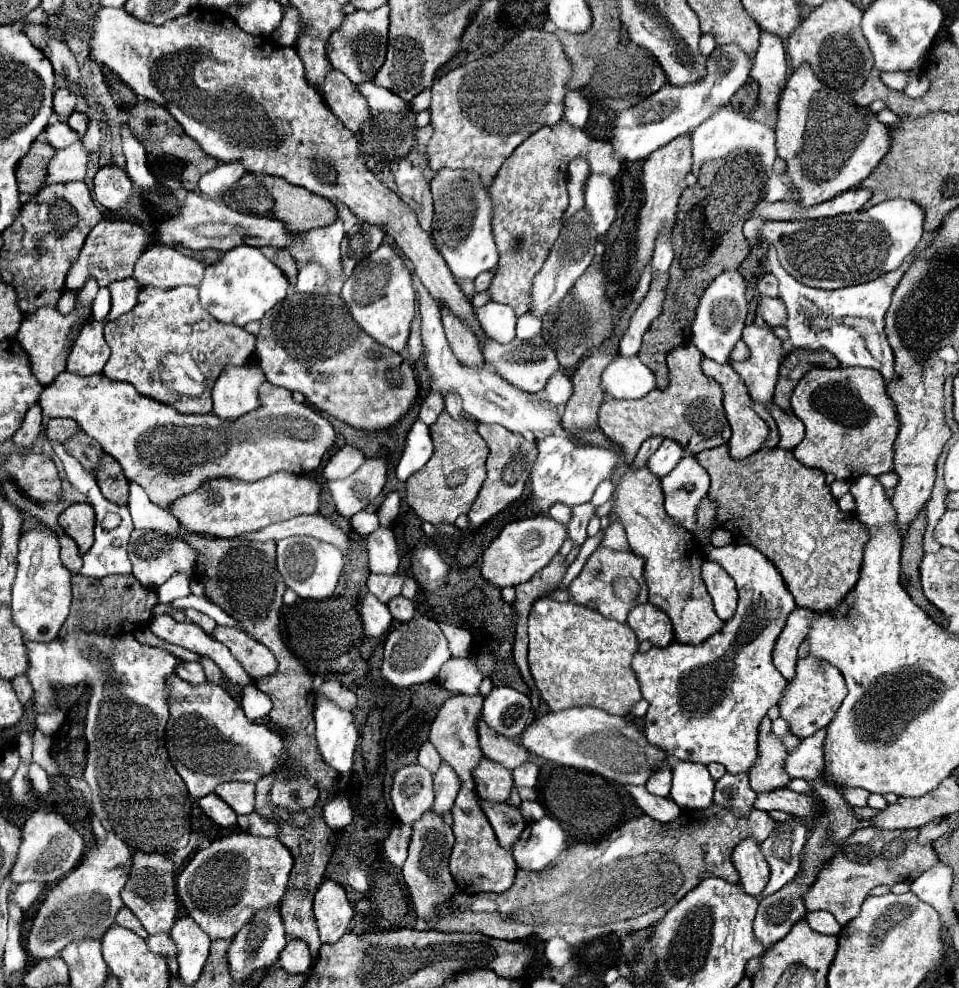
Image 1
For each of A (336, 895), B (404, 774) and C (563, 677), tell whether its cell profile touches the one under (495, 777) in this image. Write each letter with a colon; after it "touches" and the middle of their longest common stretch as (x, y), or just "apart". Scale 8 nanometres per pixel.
A: apart
B: apart
C: apart

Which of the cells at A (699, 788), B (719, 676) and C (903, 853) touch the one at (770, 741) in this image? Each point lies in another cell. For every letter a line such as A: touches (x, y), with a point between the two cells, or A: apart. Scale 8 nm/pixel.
A: apart
B: touches (757, 744)
C: apart

